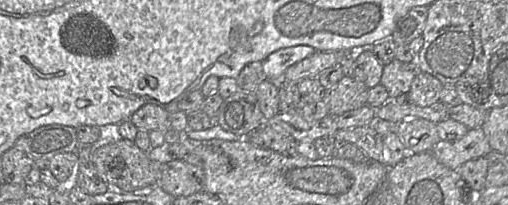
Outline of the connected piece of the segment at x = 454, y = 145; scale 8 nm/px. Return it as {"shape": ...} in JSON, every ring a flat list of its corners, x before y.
{"shape":[[482,128,469,129,459,140,453,142,439,141,431,153,446,167,457,170,465,162,485,157,492,151]]}

